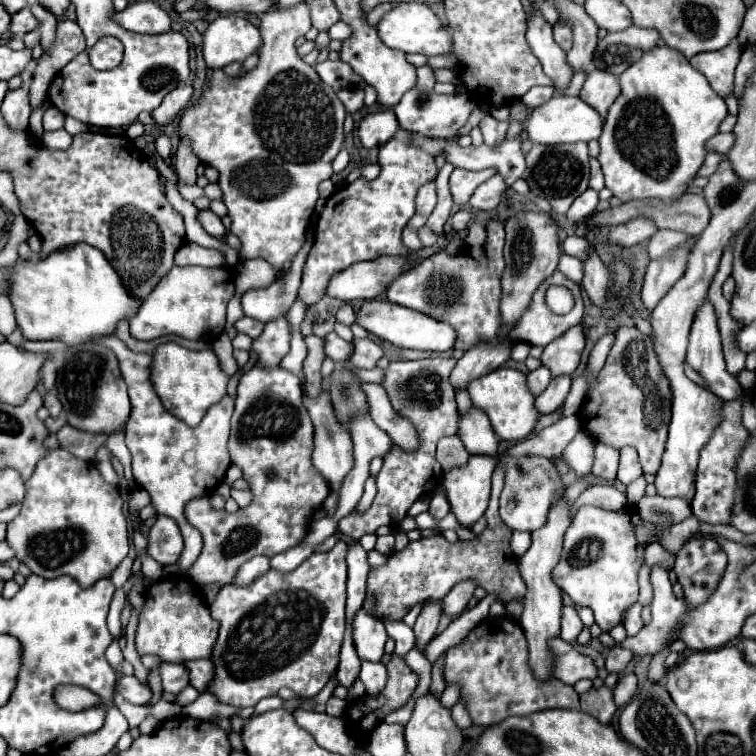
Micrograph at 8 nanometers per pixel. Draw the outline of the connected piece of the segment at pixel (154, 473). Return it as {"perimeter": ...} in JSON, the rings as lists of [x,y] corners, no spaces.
{"perimeter":[[[115,334],[95,336],[91,342],[113,350],[119,360],[119,368],[127,382],[127,390],[131,398],[131,416],[127,420],[125,444],[133,458],[133,478],[143,490],[149,492],[151,504],[155,506],[157,514],[169,516],[177,522],[185,540],[185,548],[179,558],[179,568],[185,572],[197,560],[203,547],[203,539],[199,530],[187,522],[183,510],[189,500],[209,496],[213,488],[217,488],[219,482],[223,482],[225,478],[225,472],[231,464],[227,452],[227,438],[229,438],[229,420],[233,414],[235,400],[231,396],[225,396],[221,402],[213,404],[207,410],[199,426],[191,428],[183,420],[173,418],[173,414],[163,408],[159,396],[155,394],[149,374],[151,372],[149,354],[131,352]]]}

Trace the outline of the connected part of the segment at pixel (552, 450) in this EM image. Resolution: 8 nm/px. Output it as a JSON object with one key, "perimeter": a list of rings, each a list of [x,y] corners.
{"perimeter":[[[565,416],[549,428],[543,428],[539,434],[515,444],[509,454],[541,454],[547,458],[557,458],[565,446],[579,432],[579,420],[575,416]]]}

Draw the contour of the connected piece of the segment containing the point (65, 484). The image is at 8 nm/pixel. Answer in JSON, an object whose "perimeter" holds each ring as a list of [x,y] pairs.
{"perimeter":[[[63,448],[47,452],[47,456],[37,464],[33,476],[25,482],[25,488],[27,494],[21,514],[7,524],[7,542],[15,550],[15,558],[25,562],[37,576],[57,578],[69,574],[83,588],[91,588],[97,580],[109,578],[129,552],[127,518],[123,514],[123,498],[119,488],[107,484],[93,462],[79,460]]]}

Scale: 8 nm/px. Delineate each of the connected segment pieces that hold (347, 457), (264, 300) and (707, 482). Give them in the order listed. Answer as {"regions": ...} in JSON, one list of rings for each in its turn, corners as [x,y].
{"regions":[[[[327,390],[321,392],[319,398],[309,398],[307,394],[303,394],[303,402],[305,402],[305,408],[309,410],[309,416],[313,420],[313,442],[315,442],[315,448],[313,448],[313,466],[319,470],[319,474],[325,478],[327,486],[331,492],[337,492],[345,480],[345,476],[351,472],[353,468],[353,440],[351,440],[351,434],[337,422],[335,414],[333,414],[333,406],[329,402],[329,394]]],[[[309,230],[305,244],[299,250],[299,254],[295,256],[295,260],[291,262],[291,268],[287,270],[287,274],[277,278],[267,288],[251,288],[243,294],[241,306],[243,306],[245,316],[257,318],[261,322],[271,322],[271,320],[283,316],[291,308],[291,304],[295,302],[297,288],[301,284],[301,270],[303,270],[307,254],[309,254],[311,242],[313,242],[313,232]]],[[[741,399],[723,402],[721,422],[713,430],[709,442],[701,448],[697,476],[695,476],[697,492],[691,502],[693,516],[697,516],[699,522],[729,524],[733,516],[733,496],[737,488],[737,460],[741,458],[741,450],[745,450],[749,440],[749,432],[745,430],[742,422],[743,402]]]]}

